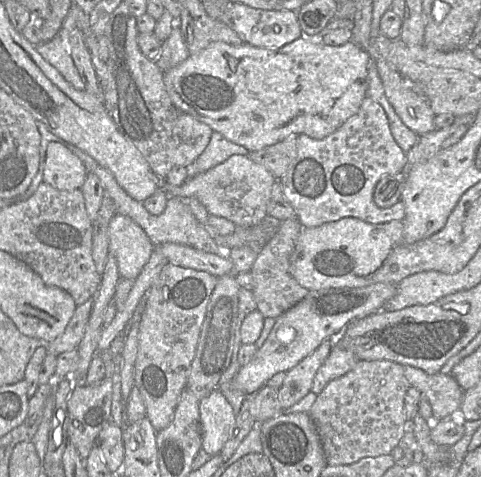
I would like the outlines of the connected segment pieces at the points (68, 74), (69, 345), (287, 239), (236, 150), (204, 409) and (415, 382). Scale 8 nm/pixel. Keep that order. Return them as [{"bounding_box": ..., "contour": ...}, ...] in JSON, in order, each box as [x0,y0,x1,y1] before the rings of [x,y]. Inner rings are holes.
[{"bounding_box":[36,3,85,90],"contour":[[[73,3],[58,34],[52,40],[40,43],[36,48],[39,54],[55,67],[75,89],[85,90],[70,52],[70,37],[80,28],[80,11],[81,8]]]},{"bounding_box":[45,299,93,355],"contour":[[[93,299],[77,305],[64,331],[51,342],[45,343],[49,353],[59,355],[60,353],[77,349],[84,336],[92,308]]]},{"bounding_box":[250,219,309,318],"contour":[[[298,219],[281,221],[279,228],[257,255],[250,273],[253,279],[252,293],[257,310],[264,318],[278,318],[295,304],[300,302],[309,292],[291,275],[291,257],[295,251],[303,226]]]},{"bounding_box":[190,131,248,177],"contour":[[[213,131],[204,151],[195,159],[190,167],[190,177],[208,171],[223,163],[233,155],[248,155],[245,147],[227,140],[221,133]]]},{"bounding_box":[200,388,236,456],"contour":[[[218,388],[200,400],[202,449],[209,455],[216,456],[222,451],[234,428],[236,415]]]},{"bounding_box":[404,366,464,420],"contour":[[[404,366],[404,374],[409,385],[426,395],[432,406],[434,420],[456,417],[464,396],[463,389],[449,374],[428,374],[421,369]]]}]

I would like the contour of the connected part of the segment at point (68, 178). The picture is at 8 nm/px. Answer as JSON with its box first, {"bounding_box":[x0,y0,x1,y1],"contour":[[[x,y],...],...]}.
{"bounding_box":[43,142,87,190],"contour":[[[60,142],[48,144],[43,173],[43,182],[58,190],[80,189],[87,170],[79,157]]]}

